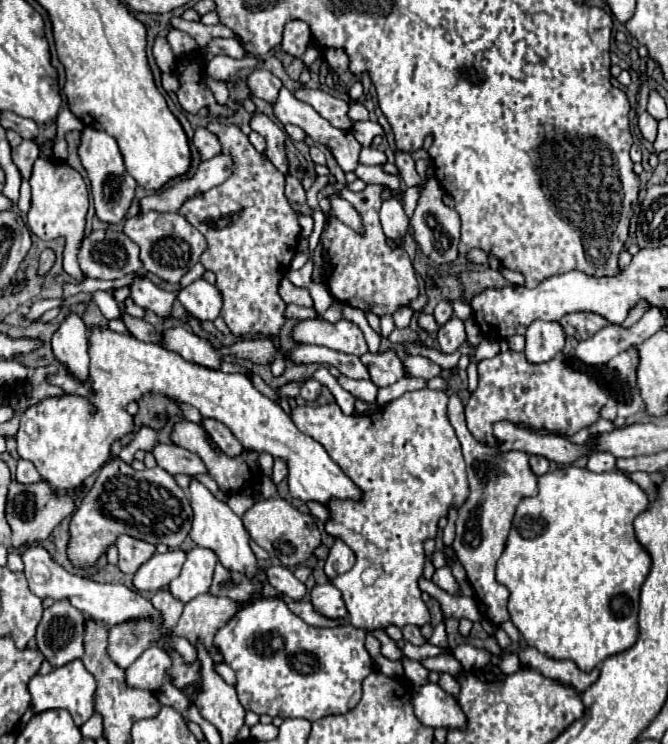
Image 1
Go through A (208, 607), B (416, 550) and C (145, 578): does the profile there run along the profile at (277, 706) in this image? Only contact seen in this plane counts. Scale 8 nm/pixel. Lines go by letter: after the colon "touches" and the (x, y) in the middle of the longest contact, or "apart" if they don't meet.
A: touches (217, 631)
B: touches (358, 627)
C: apart

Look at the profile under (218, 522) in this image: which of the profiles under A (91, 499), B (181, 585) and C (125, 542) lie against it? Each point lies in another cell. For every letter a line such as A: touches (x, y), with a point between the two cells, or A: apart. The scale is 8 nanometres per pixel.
A: touches (192, 513)
B: touches (211, 550)
C: apart

